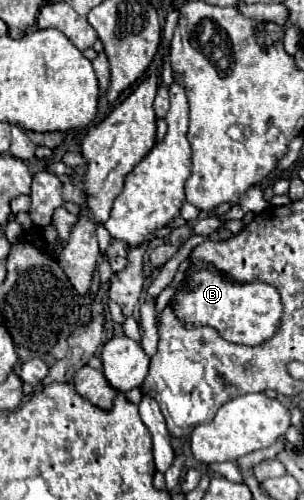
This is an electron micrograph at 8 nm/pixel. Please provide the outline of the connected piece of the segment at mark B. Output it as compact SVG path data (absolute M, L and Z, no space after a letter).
M196 261L188 265L186 279L172 295L172 307L184 327L214 327L226 341L256 347L270 341L282 323L282 301L270 283L238 283L220 273L214 265Z

